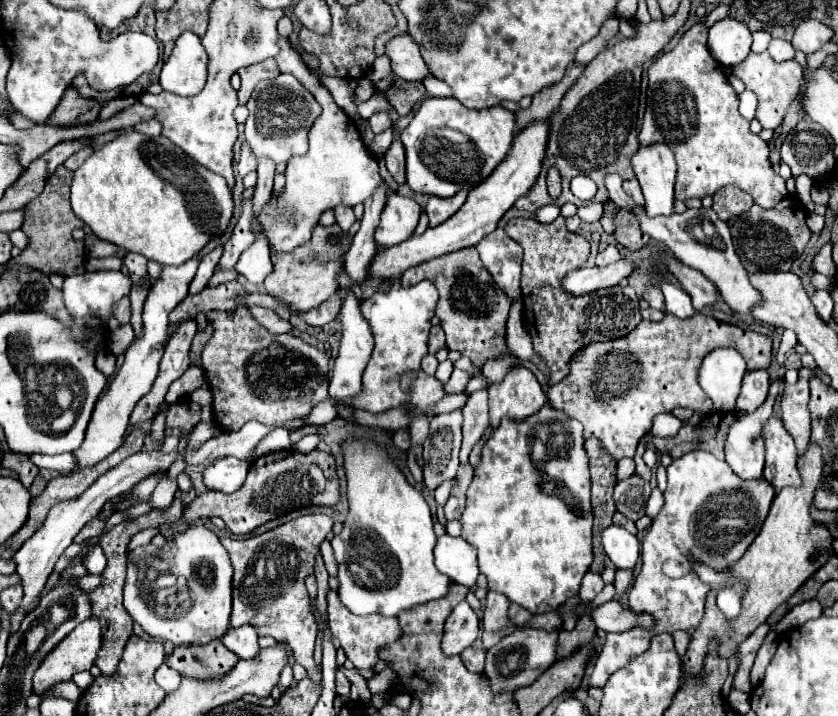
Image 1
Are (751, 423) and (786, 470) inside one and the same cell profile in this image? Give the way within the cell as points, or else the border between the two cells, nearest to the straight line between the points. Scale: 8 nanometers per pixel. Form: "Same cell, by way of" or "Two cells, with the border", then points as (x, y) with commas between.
Two cells, with the border (763, 477), (763, 471), (765, 468), (765, 444), (764, 439), (761, 435), (762, 426), (770, 416), (773, 416)

